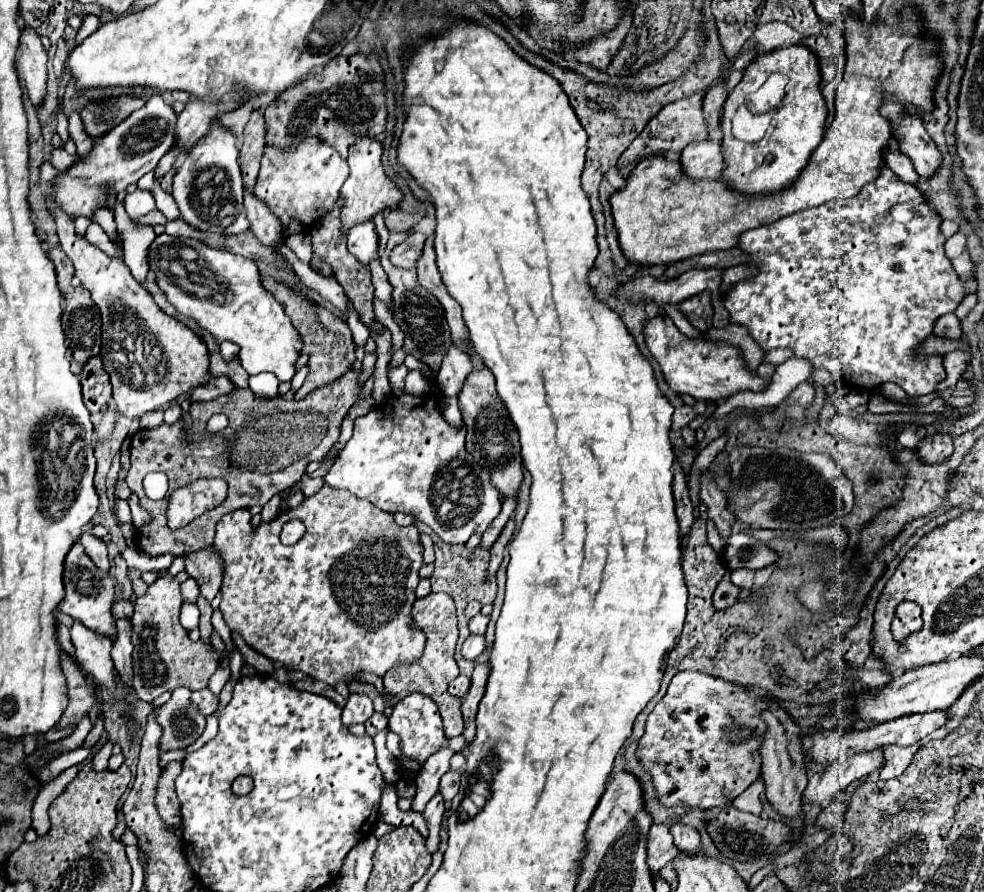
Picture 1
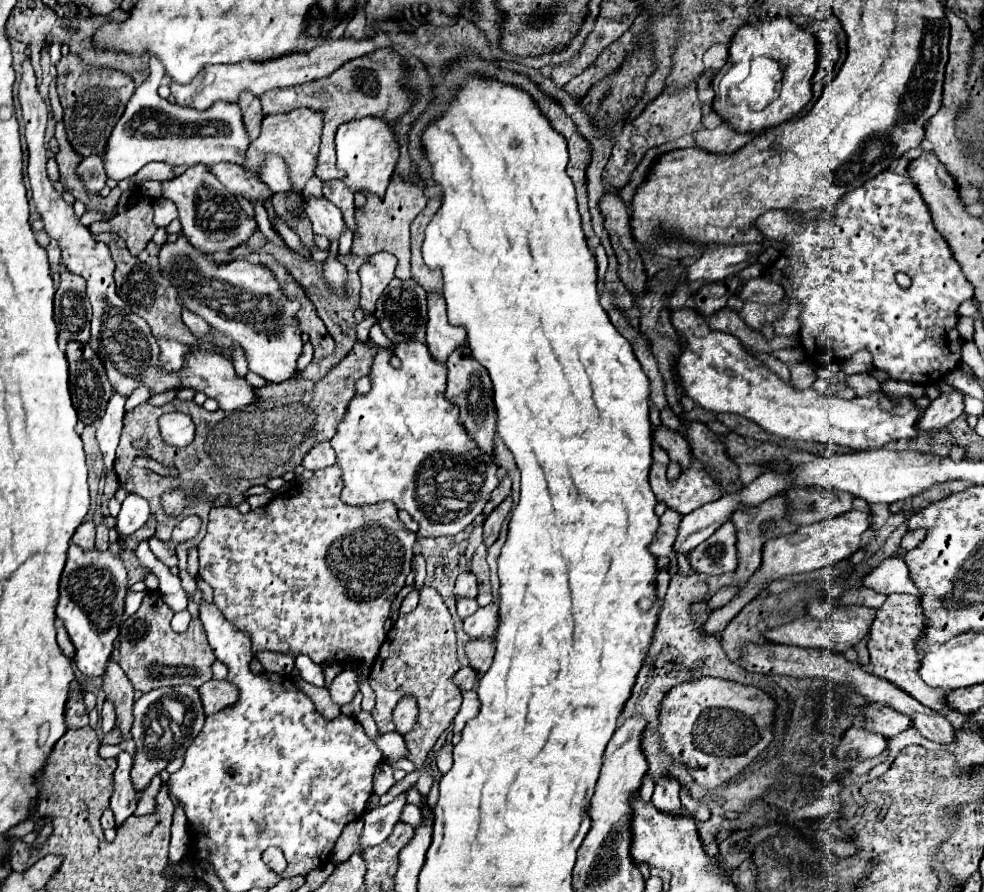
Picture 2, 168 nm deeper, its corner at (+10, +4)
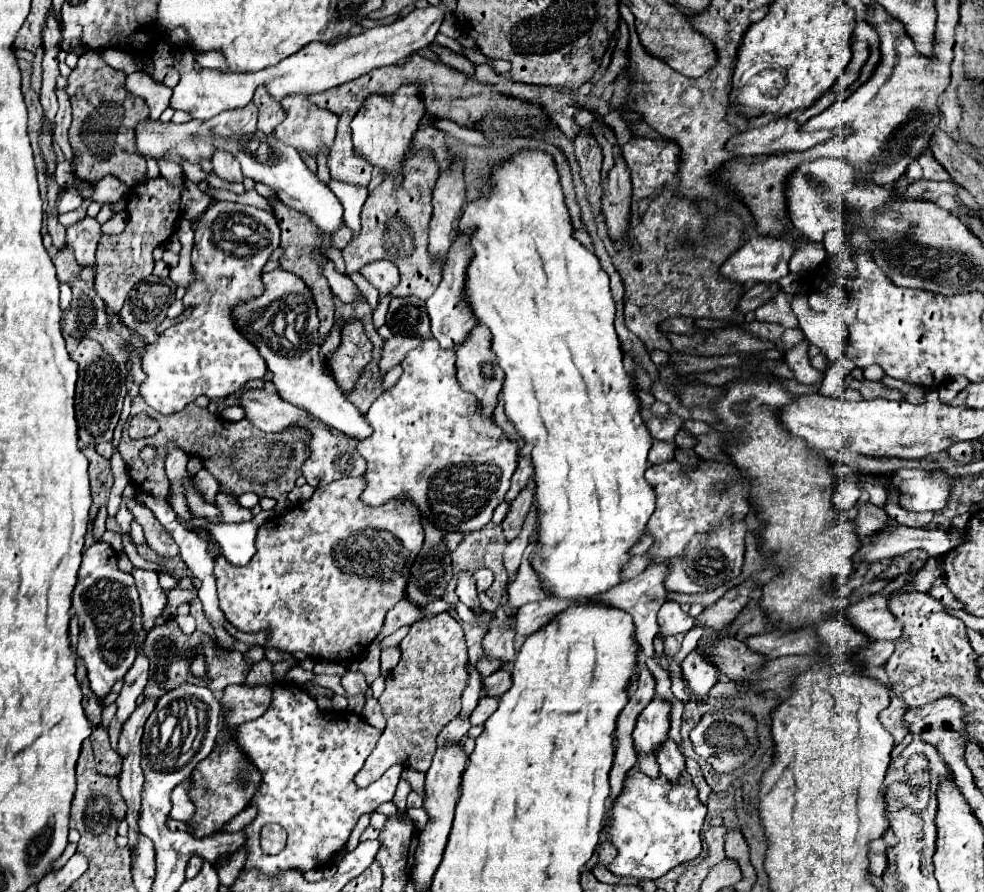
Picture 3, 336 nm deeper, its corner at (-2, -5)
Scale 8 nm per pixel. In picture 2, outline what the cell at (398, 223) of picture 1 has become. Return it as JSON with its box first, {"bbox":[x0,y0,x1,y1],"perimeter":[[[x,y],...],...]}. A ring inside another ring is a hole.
{"bbox":[350,176,428,280],"perimeter":[[[394,176],[384,198],[366,194],[364,206],[356,206],[354,218],[356,218],[356,236],[350,248],[350,254],[376,254],[380,250],[386,250],[398,258],[396,266],[396,278],[410,280],[410,224],[412,220],[424,210],[428,198],[424,196],[424,188],[418,188],[410,182],[404,182],[402,178]]]}

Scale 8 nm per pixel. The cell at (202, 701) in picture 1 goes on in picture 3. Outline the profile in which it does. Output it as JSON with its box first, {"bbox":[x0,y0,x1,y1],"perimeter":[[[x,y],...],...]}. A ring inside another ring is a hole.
{"bbox":[222,685,270,725],"perimeter":[[[230,685],[222,693],[222,719],[228,725],[242,725],[258,719],[270,705],[270,687]]]}

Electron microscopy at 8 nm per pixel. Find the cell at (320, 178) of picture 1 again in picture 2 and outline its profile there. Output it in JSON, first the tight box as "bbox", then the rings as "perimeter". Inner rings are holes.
{"bbox":[246,108,322,190],"perimeter":[[[294,108],[292,112],[286,112],[286,114],[266,116],[262,122],[260,136],[250,144],[250,148],[246,152],[248,154],[246,170],[252,172],[254,168],[258,168],[262,164],[262,160],[268,152],[276,152],[286,160],[286,164],[290,168],[292,184],[300,190],[300,188],[304,188],[306,180],[314,176],[314,166],[316,166],[318,146],[320,146],[320,134],[322,134],[322,116],[316,110]]]}

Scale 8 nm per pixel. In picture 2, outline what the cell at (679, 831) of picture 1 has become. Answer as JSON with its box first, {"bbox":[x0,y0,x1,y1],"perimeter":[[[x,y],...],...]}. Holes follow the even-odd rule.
{"bbox":[652,776,682,814],"perimeter":[[[658,776],[656,778],[656,788],[654,788],[654,794],[652,794],[652,802],[656,804],[658,810],[678,814],[678,812],[682,812],[678,792],[680,792],[680,782],[676,778]]]}

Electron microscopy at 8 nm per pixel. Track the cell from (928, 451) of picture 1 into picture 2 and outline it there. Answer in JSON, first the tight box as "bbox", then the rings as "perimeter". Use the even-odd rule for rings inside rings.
{"bbox":[916,392,964,434],"perimeter":[[[944,392],[924,410],[916,428],[922,434],[934,434],[944,430],[952,420],[964,412],[964,396],[960,392]]]}

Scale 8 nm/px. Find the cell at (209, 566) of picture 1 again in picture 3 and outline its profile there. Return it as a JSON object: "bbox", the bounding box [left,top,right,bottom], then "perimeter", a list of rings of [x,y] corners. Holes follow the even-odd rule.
{"bbox":[128,499,179,559],"perimeter":[[[134,499],[128,501],[128,507],[134,513],[134,519],[142,525],[150,549],[154,549],[164,559],[175,557],[179,553],[179,547],[171,534],[164,529],[148,507],[138,505]]]}

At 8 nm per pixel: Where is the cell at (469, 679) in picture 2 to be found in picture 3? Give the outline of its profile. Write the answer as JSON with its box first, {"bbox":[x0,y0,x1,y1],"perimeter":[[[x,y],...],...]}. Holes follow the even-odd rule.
{"bbox":[482,669,510,697],"perimeter":[[[500,669],[494,671],[488,677],[482,677],[482,689],[488,697],[500,697],[502,693],[506,693],[510,689],[510,671],[508,669]]]}

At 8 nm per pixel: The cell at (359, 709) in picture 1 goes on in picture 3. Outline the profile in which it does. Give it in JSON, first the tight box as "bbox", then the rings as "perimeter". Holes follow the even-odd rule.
{"bbox":[342,671,368,697],"perimeter":[[[348,671],[342,677],[342,687],[350,697],[358,695],[358,693],[366,693],[366,689],[368,689],[368,685],[364,681],[364,675],[362,673],[352,673],[352,671]]]}

